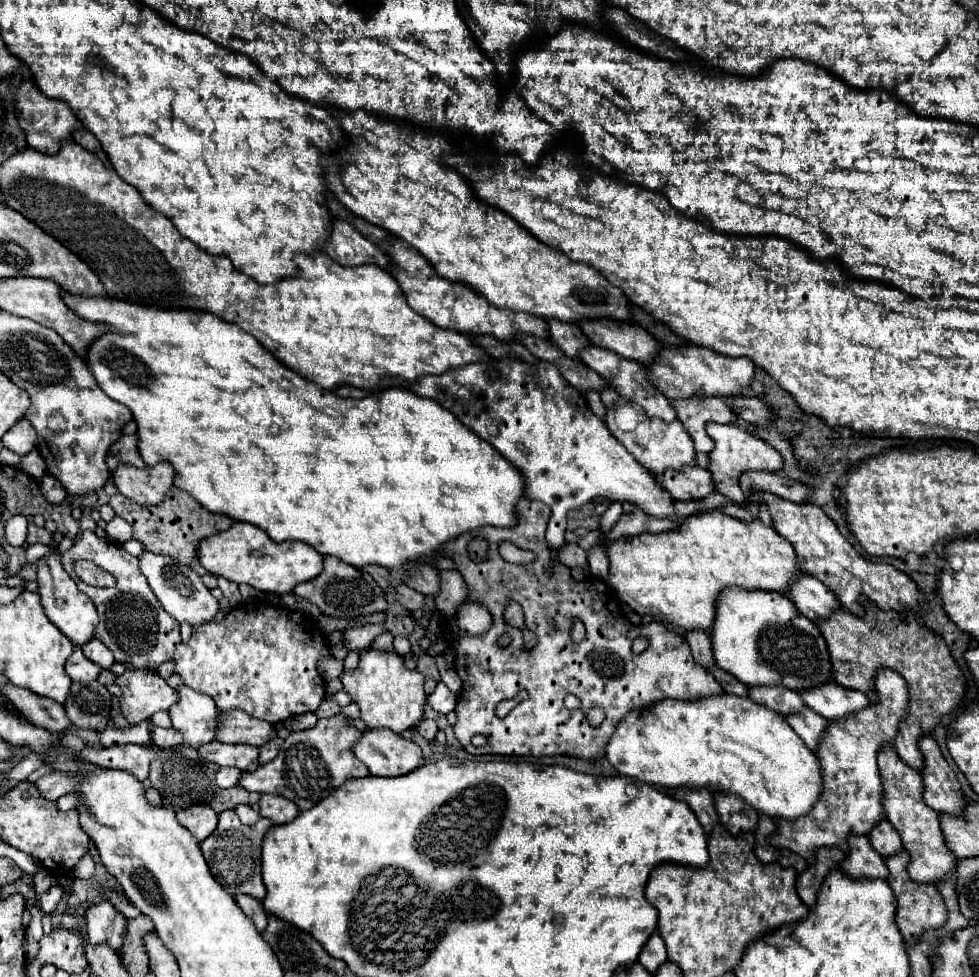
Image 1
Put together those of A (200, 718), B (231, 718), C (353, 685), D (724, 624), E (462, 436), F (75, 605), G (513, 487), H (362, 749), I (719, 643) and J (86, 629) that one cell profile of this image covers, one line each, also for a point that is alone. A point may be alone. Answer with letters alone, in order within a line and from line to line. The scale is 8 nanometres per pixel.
A
B
C
D I
E G
F J
H

